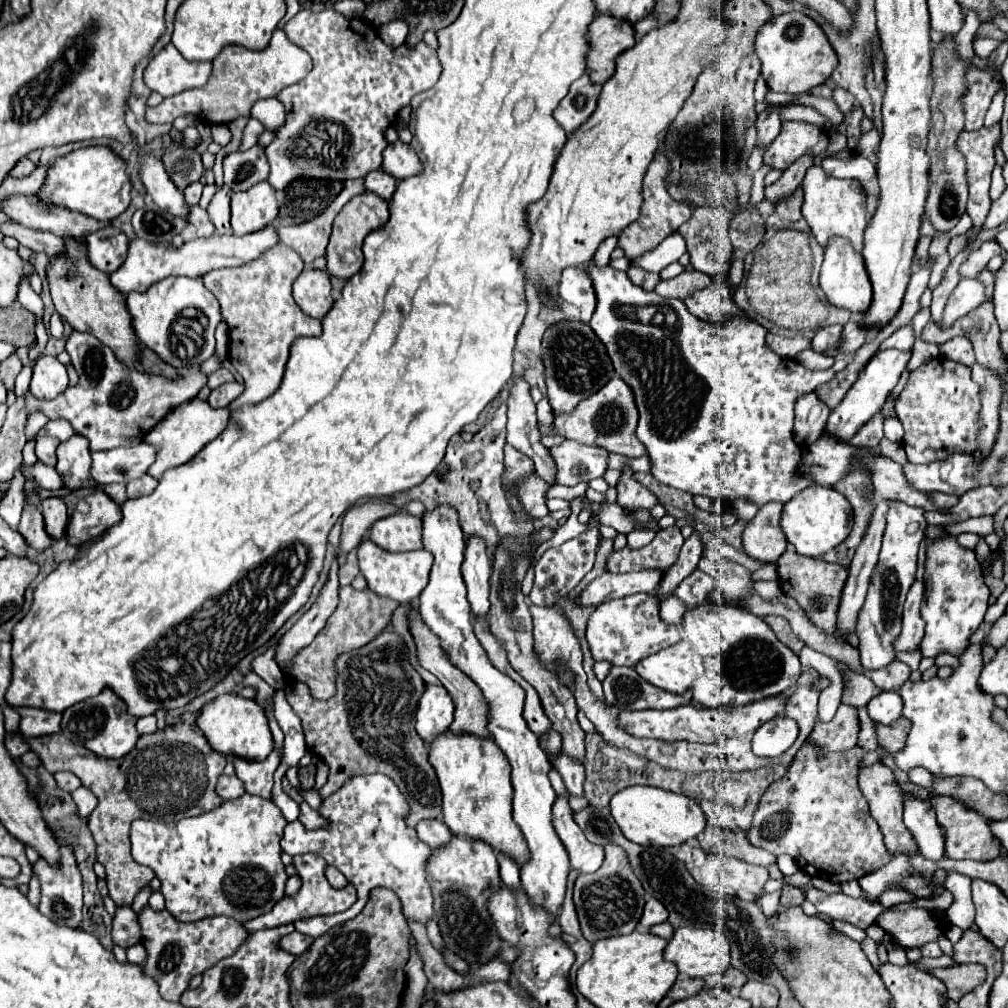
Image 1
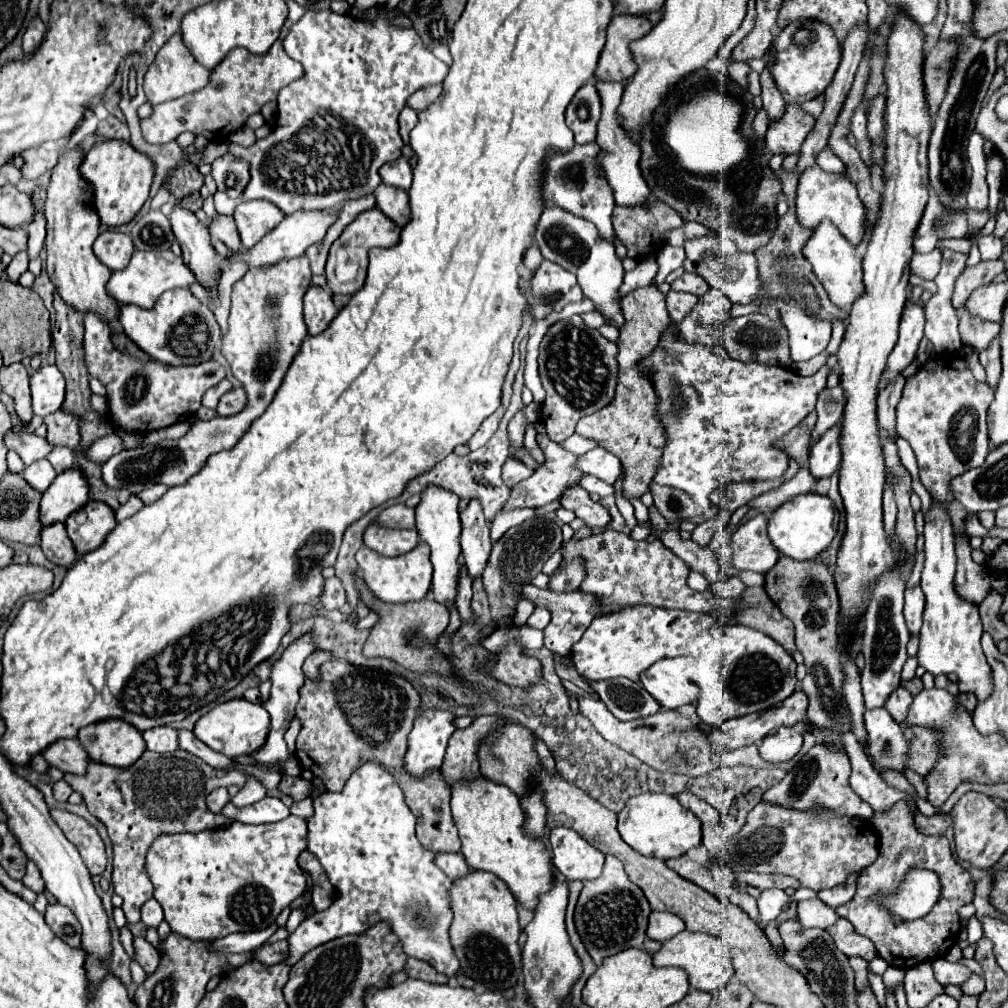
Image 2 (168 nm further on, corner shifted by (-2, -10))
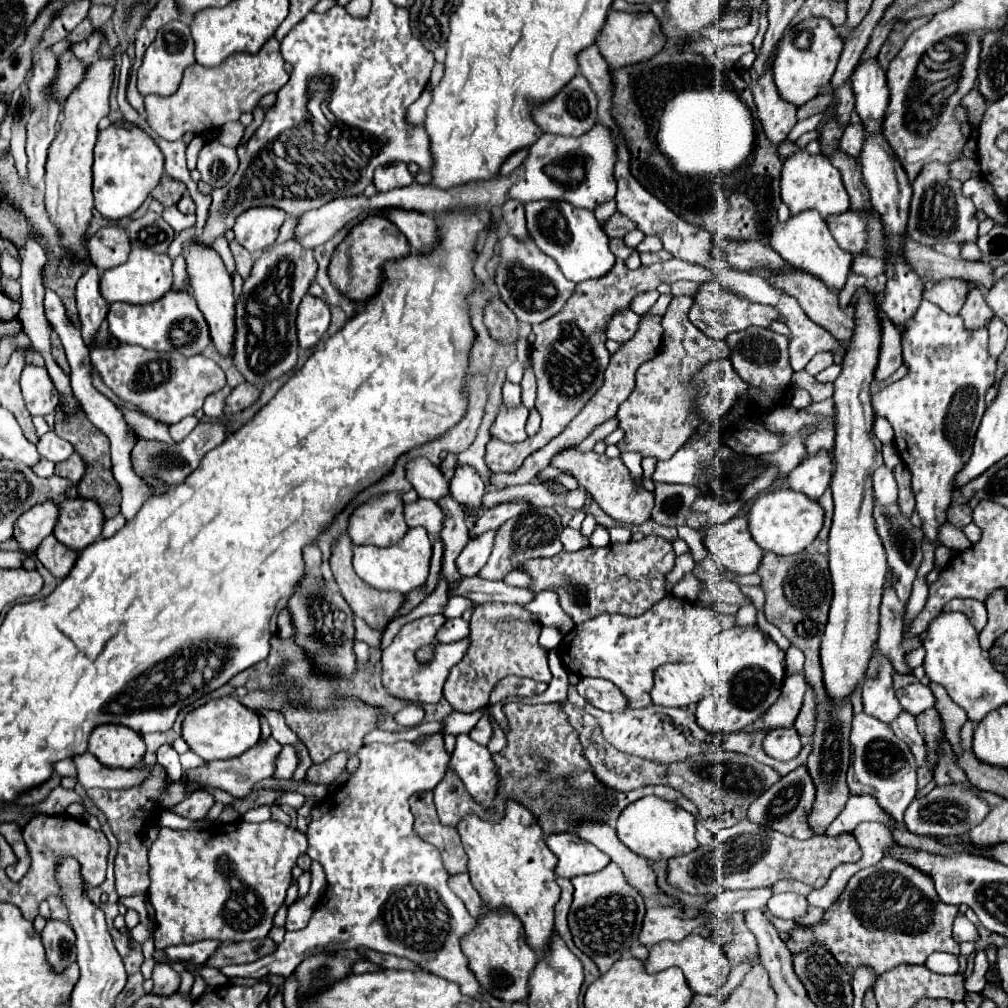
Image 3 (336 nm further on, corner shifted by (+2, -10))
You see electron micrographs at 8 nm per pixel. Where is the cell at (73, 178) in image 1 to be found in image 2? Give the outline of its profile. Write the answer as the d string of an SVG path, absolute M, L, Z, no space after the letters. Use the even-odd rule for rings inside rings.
M102 140L92 146L92 150L86 154L82 166L82 176L92 182L94 186L94 208L100 216L100 222L104 222L110 228L128 224L138 210L144 206L150 194L150 186L154 180L154 164L144 156L142 152L136 152L130 142L126 140Z

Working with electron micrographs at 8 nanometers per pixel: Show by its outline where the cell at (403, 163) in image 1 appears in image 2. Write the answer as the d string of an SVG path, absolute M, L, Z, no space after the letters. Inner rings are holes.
M402 156L398 158L396 162L390 162L390 164L384 164L380 168L380 178L384 184L388 186L396 186L396 188L402 188L402 190L408 190L410 184L412 184L412 166L410 162Z

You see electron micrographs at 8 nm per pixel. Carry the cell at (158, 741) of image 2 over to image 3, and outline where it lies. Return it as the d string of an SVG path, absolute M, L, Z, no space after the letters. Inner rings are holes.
M162 744L156 752L158 756L158 762L168 768L168 780L175 782L176 778L182 776L182 766L180 766L180 760L178 760L178 752L172 748L172 744Z

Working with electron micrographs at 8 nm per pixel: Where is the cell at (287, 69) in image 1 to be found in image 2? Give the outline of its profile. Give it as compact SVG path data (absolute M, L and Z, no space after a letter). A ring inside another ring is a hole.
M276 40L272 44L272 48L266 52L266 54L250 54L248 50L244 48L234 48L222 62L220 66L216 66L212 72L210 72L210 82L204 86L204 90L200 92L192 92L188 96L182 96L178 100L170 100L170 102L164 102L164 104L156 104L152 106L152 116L142 120L142 134L144 138L150 142L150 144L166 144L166 142L172 142L176 140L182 132L192 132L196 136L206 136L208 140L218 140L218 138L226 138L232 130L244 126L246 118L250 114L256 114L260 112L260 108L270 102L270 100L276 100L278 96L278 90L288 86L290 82L298 80L300 74L302 74L302 66L298 62L294 62L282 48L282 40Z

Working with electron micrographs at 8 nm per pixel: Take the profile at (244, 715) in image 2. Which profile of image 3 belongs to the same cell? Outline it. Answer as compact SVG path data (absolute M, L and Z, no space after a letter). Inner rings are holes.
M226 696L218 700L210 700L208 704L192 710L184 722L182 722L182 738L190 744L192 752L196 752L200 758L212 762L220 758L232 758L240 756L252 744L258 742L260 738L260 716L240 704L236 698Z

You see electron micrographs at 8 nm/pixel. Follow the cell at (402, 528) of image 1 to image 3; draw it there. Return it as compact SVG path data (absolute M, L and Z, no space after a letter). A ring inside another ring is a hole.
M398 494L372 498L350 516L348 534L354 544L372 544L388 548L398 544L408 526L402 516L402 500Z

